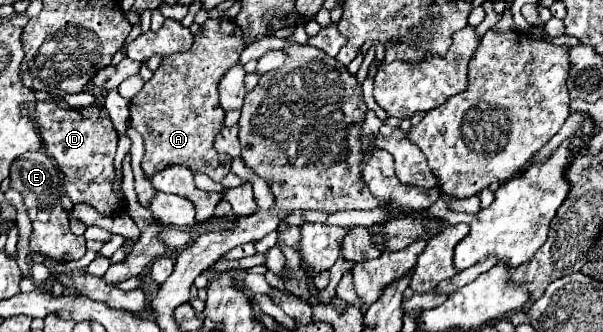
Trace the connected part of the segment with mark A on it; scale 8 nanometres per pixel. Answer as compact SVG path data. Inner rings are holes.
M215 18L203 24L203 30L195 34L195 42L187 52L163 58L153 78L147 80L141 92L131 100L131 120L145 142L145 158L141 162L145 174L151 176L165 166L181 164L193 172L199 170L207 174L213 182L221 182L229 172L231 158L213 148L213 140L225 118L219 106L217 86L225 70L239 64L245 46L243 30L235 26L235 22Z

